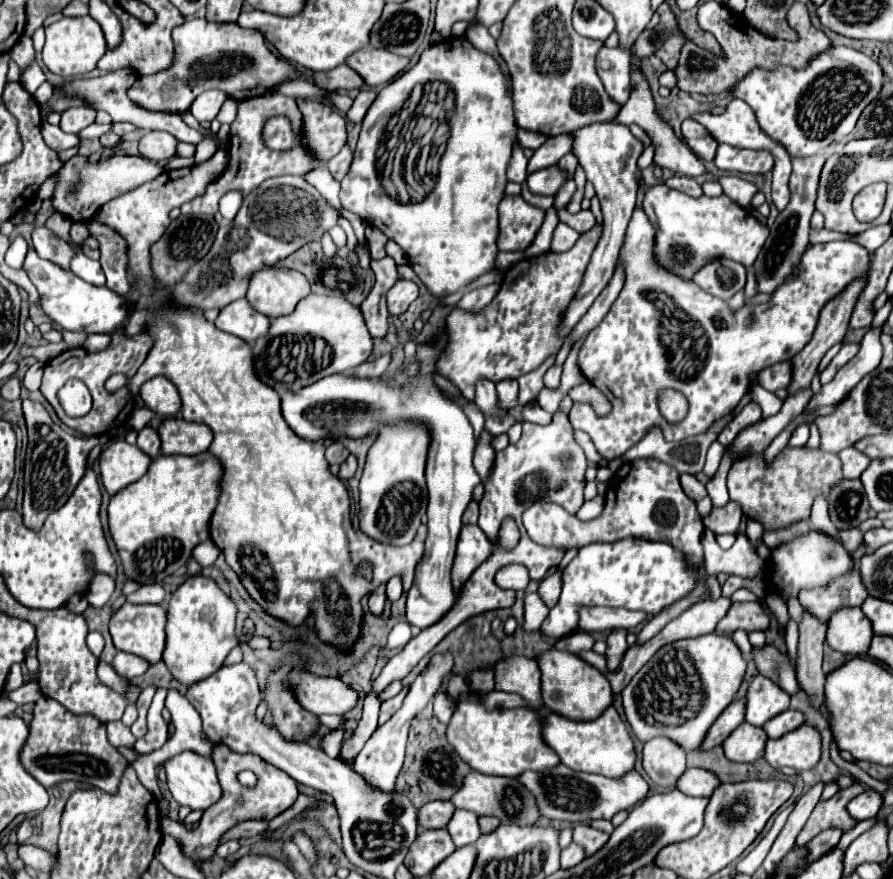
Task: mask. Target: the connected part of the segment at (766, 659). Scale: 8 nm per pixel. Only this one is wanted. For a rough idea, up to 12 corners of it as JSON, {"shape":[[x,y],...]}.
{"shape":[[776,647],[754,649],[760,675],[788,695],[800,691],[790,657]]}

